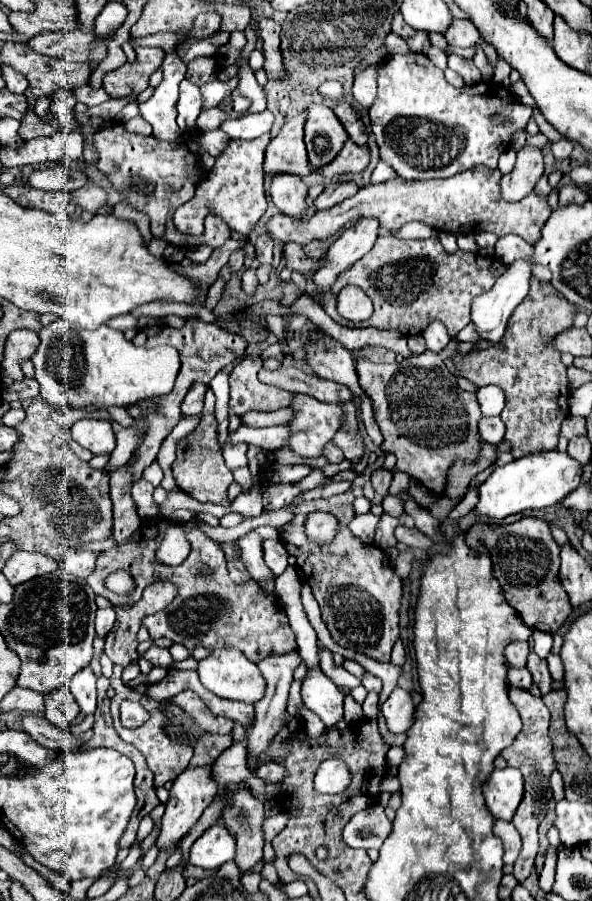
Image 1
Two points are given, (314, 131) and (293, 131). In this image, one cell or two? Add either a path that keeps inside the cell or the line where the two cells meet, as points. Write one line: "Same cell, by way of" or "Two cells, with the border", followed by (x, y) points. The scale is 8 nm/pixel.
Two cells, with the border (306, 112), (306, 121), (304, 126), (304, 142), (306, 145), (306, 150), (308, 153), (309, 163), (311, 164), (312, 172)

